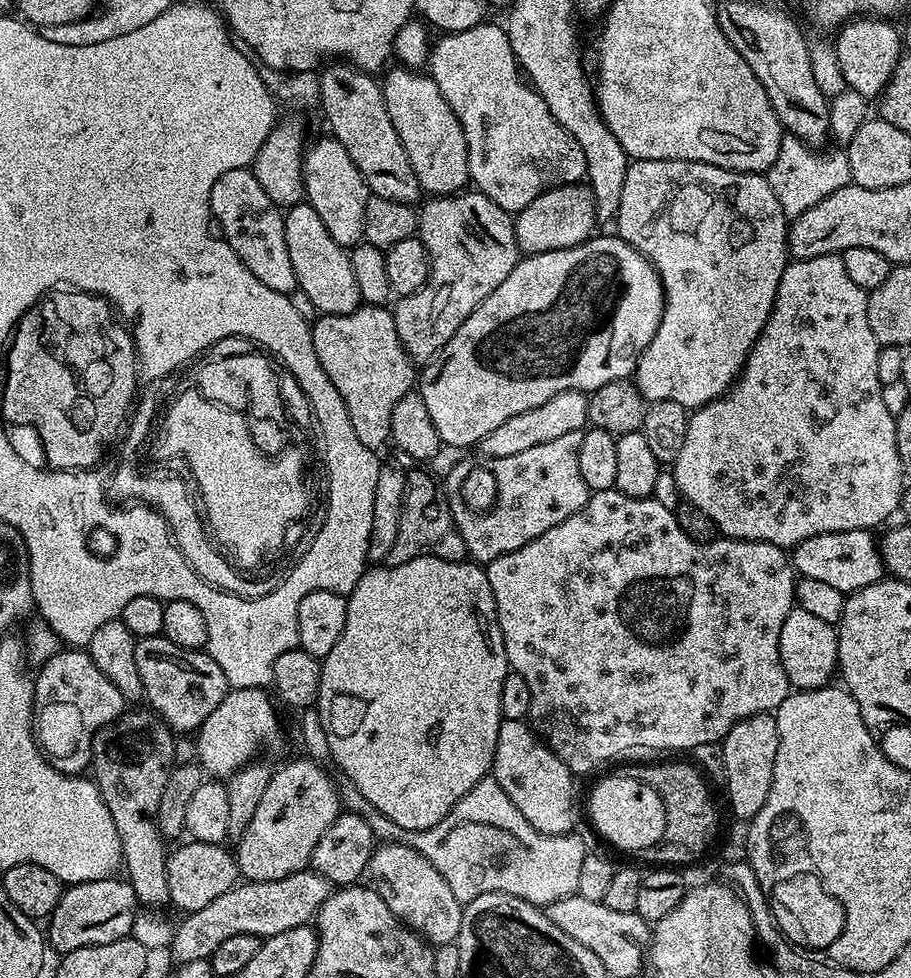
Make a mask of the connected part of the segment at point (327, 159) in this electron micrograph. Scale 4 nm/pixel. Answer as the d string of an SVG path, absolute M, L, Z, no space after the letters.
M325 138L307 145L304 153L304 195L306 202L326 226L326 234L334 238L343 248L351 250L364 239L366 222L366 202L370 195L366 182L354 166L354 158L346 154L342 142Z

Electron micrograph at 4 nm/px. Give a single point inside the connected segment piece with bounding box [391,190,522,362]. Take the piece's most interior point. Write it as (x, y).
(470, 242)

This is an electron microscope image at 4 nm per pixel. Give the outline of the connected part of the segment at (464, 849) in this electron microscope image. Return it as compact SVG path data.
M491 774L482 777L474 790L467 792L453 806L450 814L442 818L442 822L415 833L414 846L432 863L434 870L446 878L446 886L454 890L454 898L458 898L461 905L469 904L474 898L491 892L517 896L537 906L547 906L567 896L575 896L582 858L586 854L586 847L576 834L551 836L536 830Z

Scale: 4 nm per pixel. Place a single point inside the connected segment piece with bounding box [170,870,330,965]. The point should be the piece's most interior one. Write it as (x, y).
(261, 908)

